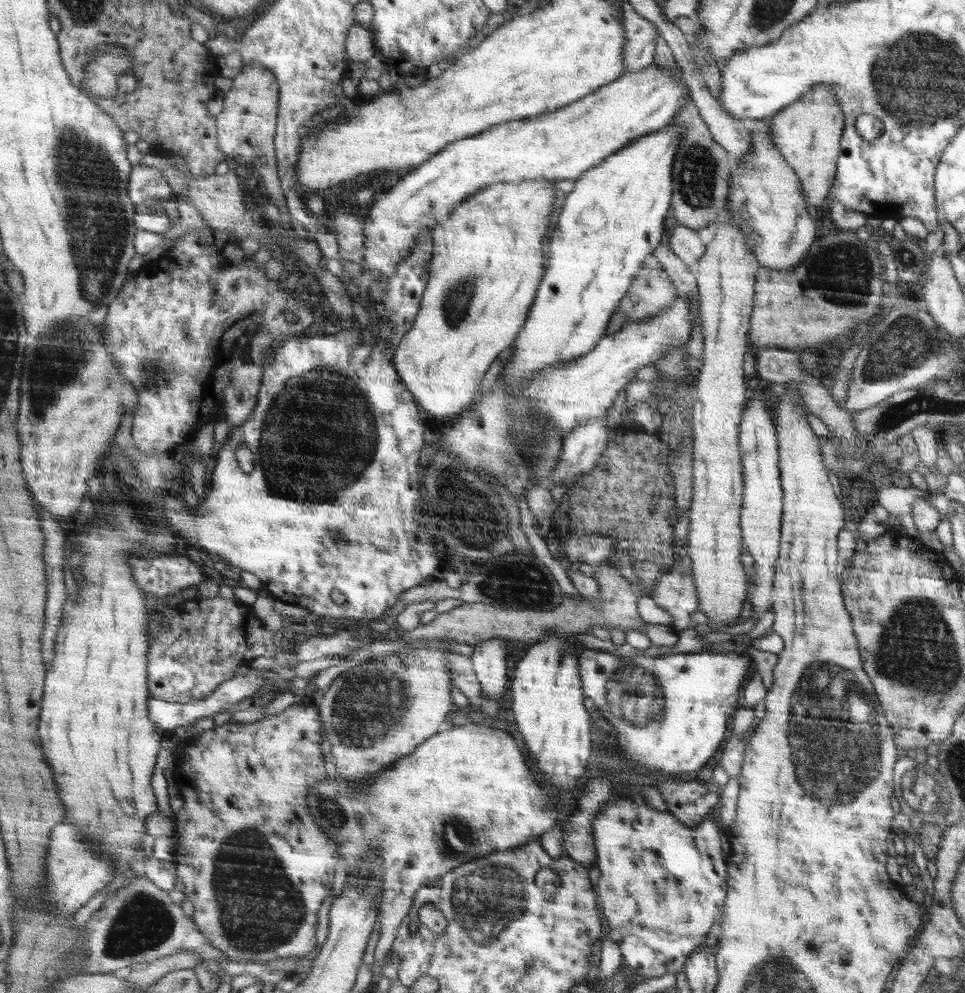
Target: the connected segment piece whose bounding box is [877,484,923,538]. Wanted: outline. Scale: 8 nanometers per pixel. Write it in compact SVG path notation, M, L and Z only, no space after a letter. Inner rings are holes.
M893 484L889 488L879 490L877 494L877 504L885 508L885 512L889 512L891 522L909 538L917 538L919 532L915 528L911 510L913 510L913 502L923 498L921 490L917 488L895 488Z

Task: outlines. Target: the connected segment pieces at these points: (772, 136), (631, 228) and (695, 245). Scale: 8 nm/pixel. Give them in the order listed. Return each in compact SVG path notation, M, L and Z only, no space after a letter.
M817 86L815 92L773 114L769 122L769 140L779 152L779 158L793 168L805 196L803 200L807 200L809 206L819 206L827 192L831 192L837 172L837 156L841 150L839 142L843 134L843 120L839 102L825 88Z
M671 122L661 130L655 130L639 140L631 140L619 152L613 152L603 164L583 172L577 180L573 180L573 188L565 198L565 206L561 210L559 232L551 244L551 262L545 268L547 274L539 288L539 298L531 310L527 326L517 338L517 354L519 360L513 366L503 370L505 378L511 380L511 388L527 386L527 380L549 368L555 362L569 362L575 360L595 348L601 340L605 324L619 306L619 300L627 294L629 286L633 284L639 268L641 258L653 254L655 246L663 234L663 218L669 210L669 198L673 198L673 168L675 168L675 154L679 152L687 134L687 126L681 128L679 124Z
M677 224L677 228L669 236L669 250L677 258L681 258L681 262L687 268L695 270L697 260L701 260L703 254L705 254L705 244L701 242L701 238L699 238L699 234L695 230Z

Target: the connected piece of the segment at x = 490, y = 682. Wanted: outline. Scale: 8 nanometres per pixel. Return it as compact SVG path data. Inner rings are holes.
M505 638L481 642L481 644L473 646L475 652L471 656L471 664L477 670L479 682L483 684L483 694L497 698L499 702L507 690L507 682L513 680L511 676L507 676L507 672L509 672L509 668L507 668L509 642L511 640L505 640Z

